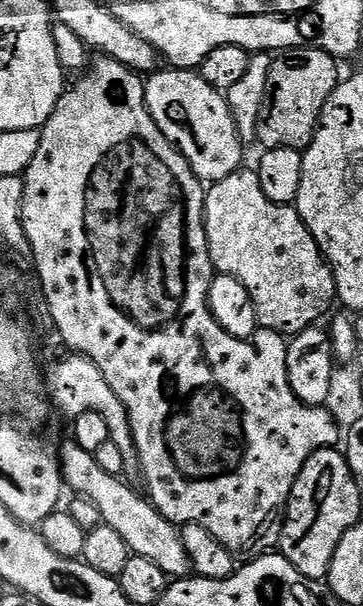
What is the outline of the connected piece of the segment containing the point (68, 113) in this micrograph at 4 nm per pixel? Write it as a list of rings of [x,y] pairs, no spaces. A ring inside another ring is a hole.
[[[98,56],[77,77],[74,85],[63,91],[56,102],[56,110],[40,129],[36,156],[27,166],[23,179],[23,228],[31,244],[32,265],[38,271],[38,284],[50,311],[50,320],[58,336],[70,347],[71,353],[87,356],[104,374],[108,386],[112,386],[116,398],[124,402],[128,410],[128,422],[132,422],[132,434],[138,451],[138,464],[146,475],[148,499],[165,520],[176,526],[199,524],[230,551],[235,558],[249,562],[258,556],[273,553],[282,539],[282,525],[286,504],[292,494],[292,486],[304,470],[304,462],[321,448],[333,448],[340,440],[340,427],[326,406],[300,402],[288,382],[287,337],[280,332],[259,330],[249,340],[232,338],[216,322],[208,306],[208,290],[216,275],[210,261],[206,237],[206,188],[203,181],[190,168],[170,139],[156,126],[146,105],[146,85],[143,77],[128,66],[107,56]]]

